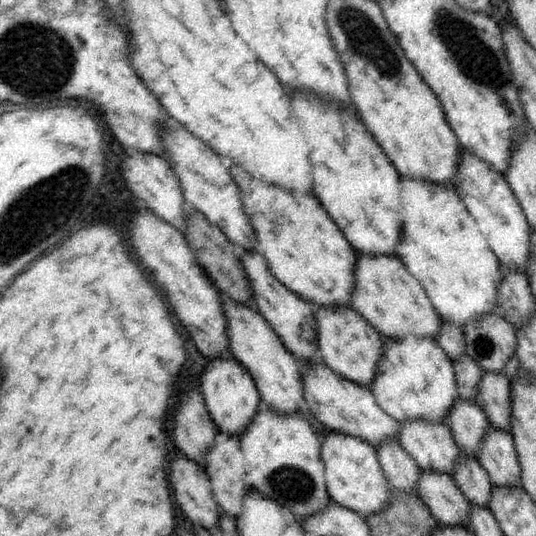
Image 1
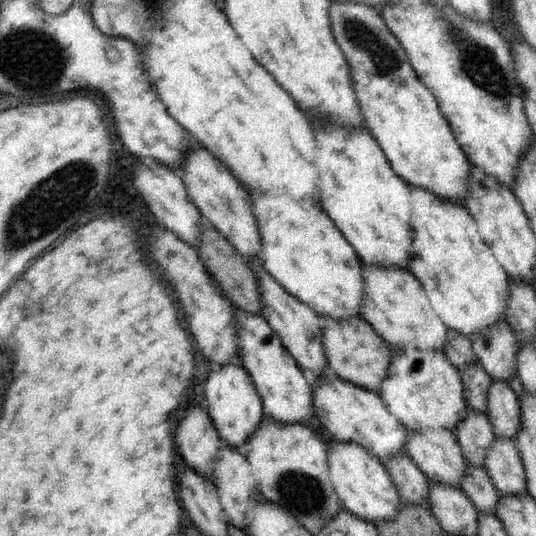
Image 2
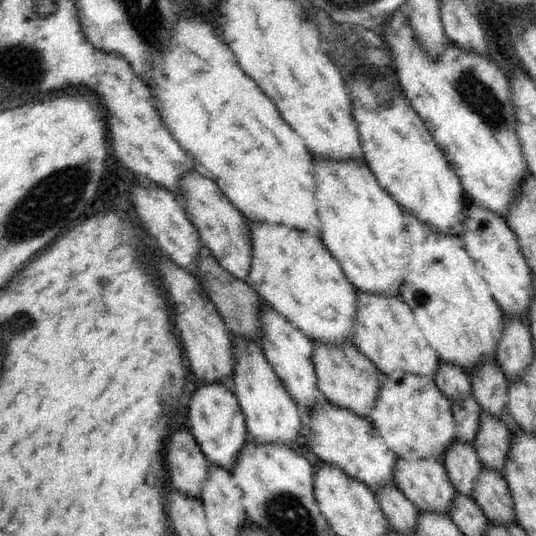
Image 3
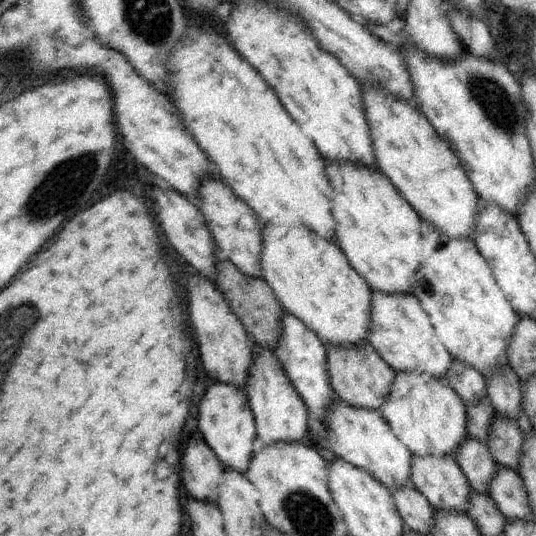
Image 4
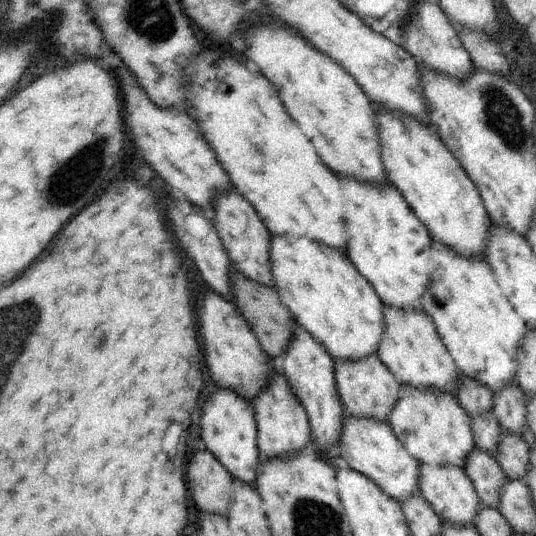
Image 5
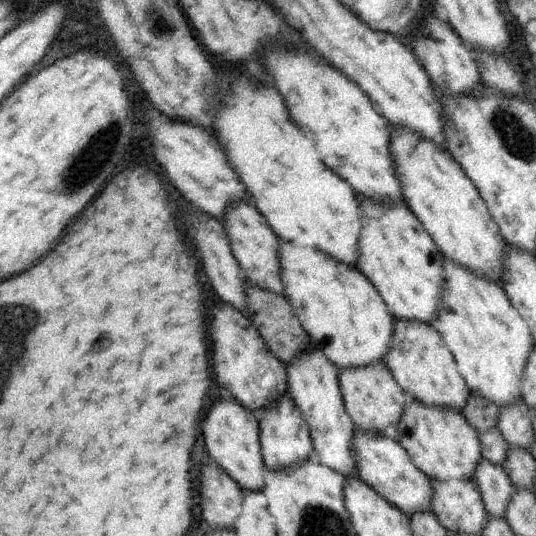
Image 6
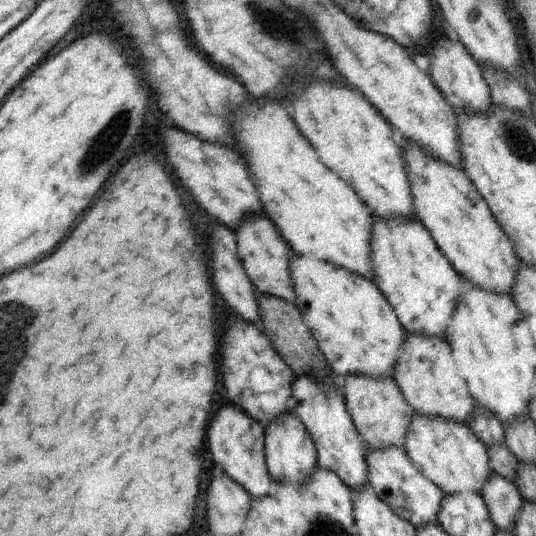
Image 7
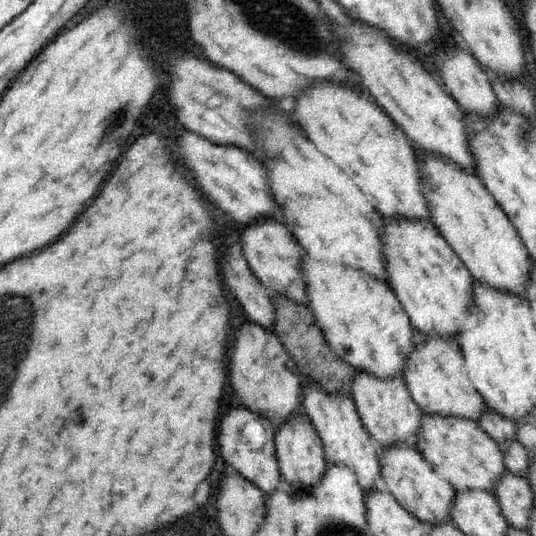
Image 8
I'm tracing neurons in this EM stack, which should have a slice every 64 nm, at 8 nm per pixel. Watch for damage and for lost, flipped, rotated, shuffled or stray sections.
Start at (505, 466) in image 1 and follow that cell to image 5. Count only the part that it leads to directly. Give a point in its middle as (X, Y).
(517, 505)

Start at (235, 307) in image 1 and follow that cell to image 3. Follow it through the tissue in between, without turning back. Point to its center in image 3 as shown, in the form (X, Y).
(275, 417)

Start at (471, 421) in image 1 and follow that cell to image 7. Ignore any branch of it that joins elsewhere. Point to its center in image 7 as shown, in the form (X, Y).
(501, 497)

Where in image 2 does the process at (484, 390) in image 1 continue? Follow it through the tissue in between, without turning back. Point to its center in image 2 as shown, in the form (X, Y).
(502, 407)

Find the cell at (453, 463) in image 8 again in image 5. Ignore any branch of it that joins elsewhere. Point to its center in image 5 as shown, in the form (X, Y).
(435, 428)

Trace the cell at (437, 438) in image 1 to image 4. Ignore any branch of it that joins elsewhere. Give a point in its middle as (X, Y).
(440, 480)

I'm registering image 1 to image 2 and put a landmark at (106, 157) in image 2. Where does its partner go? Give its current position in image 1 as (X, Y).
(108, 157)

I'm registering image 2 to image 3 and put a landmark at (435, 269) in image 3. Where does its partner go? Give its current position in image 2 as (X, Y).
(450, 254)

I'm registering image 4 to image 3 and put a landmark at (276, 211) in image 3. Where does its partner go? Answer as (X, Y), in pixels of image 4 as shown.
(278, 200)

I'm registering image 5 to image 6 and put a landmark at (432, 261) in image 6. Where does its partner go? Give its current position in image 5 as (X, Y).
(432, 261)

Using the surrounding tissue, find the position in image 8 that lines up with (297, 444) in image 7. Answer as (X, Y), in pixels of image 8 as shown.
(300, 434)

